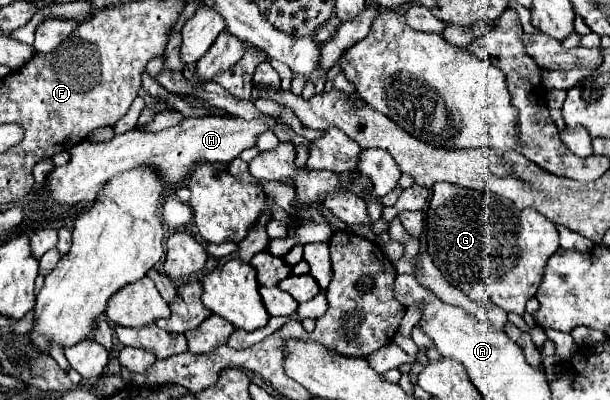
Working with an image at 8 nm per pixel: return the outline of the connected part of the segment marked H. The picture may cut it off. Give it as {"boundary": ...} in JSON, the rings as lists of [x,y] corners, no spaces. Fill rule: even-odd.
{"boundary":[[[203,117],[203,119],[183,119],[179,125],[163,129],[159,133],[143,133],[139,129],[127,131],[123,135],[115,135],[111,141],[93,143],[83,139],[79,145],[71,149],[71,159],[63,167],[53,167],[53,171],[45,177],[45,181],[35,189],[35,193],[43,193],[41,201],[51,201],[53,205],[77,205],[93,201],[97,191],[113,177],[115,173],[151,165],[155,167],[169,185],[183,183],[189,171],[195,169],[199,161],[209,163],[231,163],[243,149],[253,147],[259,133],[269,131],[273,125],[271,117],[261,117],[255,121],[245,121],[241,117]]]}

